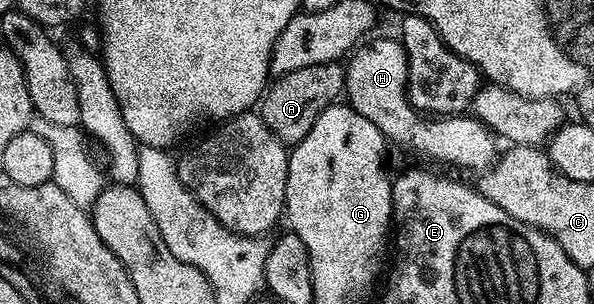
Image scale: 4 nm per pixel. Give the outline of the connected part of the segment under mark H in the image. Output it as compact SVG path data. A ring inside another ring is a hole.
M396 37L372 38L348 55L343 91L348 105L367 116L390 143L395 142L413 154L422 154L433 162L446 162L449 166L462 166L465 170L488 170L499 157L499 142L492 129L472 116L450 117L449 126L428 126L425 123L428 121L409 103L407 52L403 44Z

